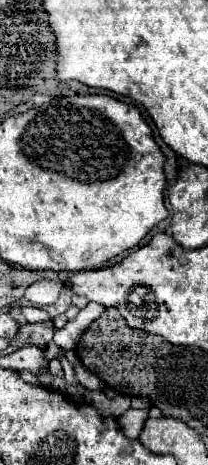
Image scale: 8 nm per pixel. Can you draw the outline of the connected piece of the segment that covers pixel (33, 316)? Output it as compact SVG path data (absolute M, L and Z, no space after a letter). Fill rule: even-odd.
M20 307L20 311L22 311L22 315L24 315L24 319L26 319L28 323L38 323L38 321L48 321L48 319L50 319L48 313L46 313L44 309L36 309L36 307Z

